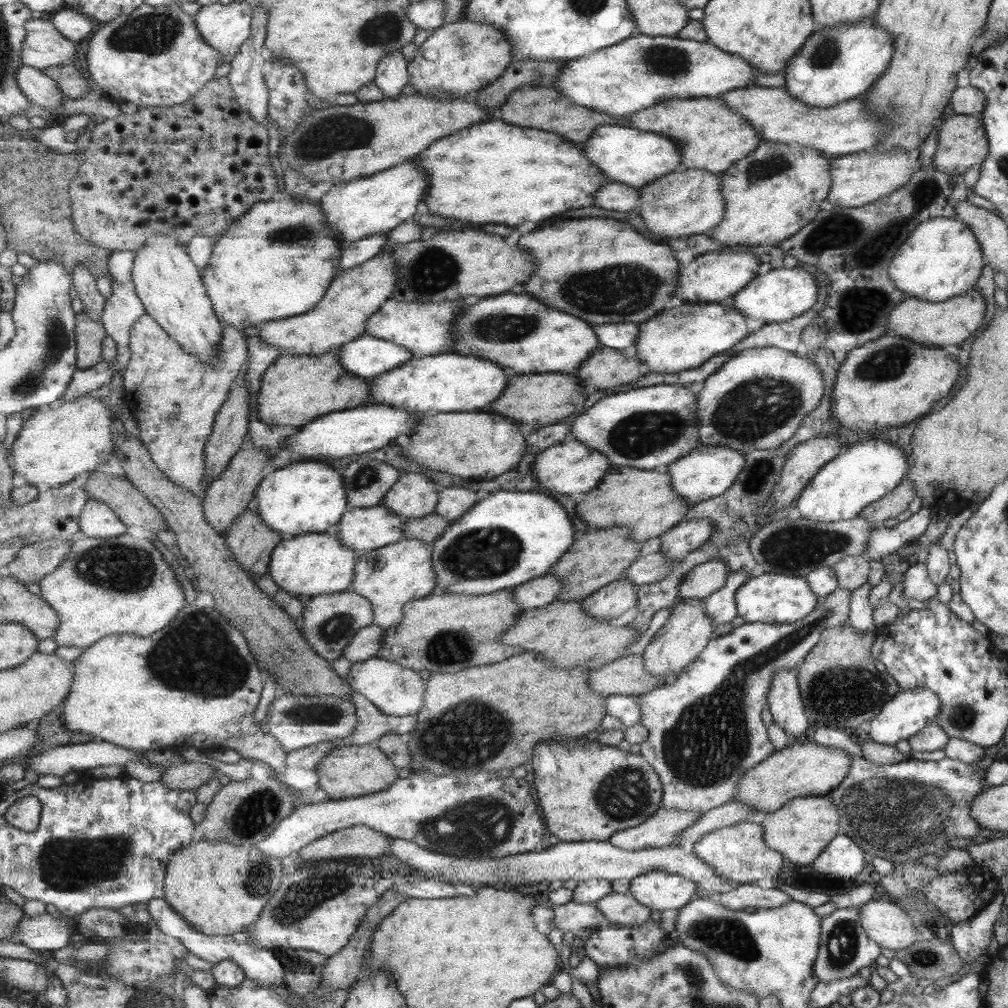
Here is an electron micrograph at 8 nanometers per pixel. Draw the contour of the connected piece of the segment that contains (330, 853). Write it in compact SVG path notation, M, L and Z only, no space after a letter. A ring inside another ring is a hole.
M360 824L359 826L332 832L330 835L304 846L299 851L298 862L391 855L391 841L391 836Z

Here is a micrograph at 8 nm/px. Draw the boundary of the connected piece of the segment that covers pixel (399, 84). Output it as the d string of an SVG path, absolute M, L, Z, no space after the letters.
M400 50L386 54L378 64L374 80L387 98L399 98L403 87L409 86L408 61Z

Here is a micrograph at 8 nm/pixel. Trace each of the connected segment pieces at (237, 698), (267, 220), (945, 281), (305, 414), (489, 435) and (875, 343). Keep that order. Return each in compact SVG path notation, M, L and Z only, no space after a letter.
M175 562L173 568L178 570L177 577L187 596L185 608L159 634L151 637L128 633L110 635L84 650L74 664L73 688L60 706L64 726L73 732L90 734L96 740L139 752L194 747L208 754L216 749L230 749L242 758L262 760L276 776L282 774L287 770L287 752L263 722L255 725L253 720L266 676L251 653L245 635L216 608L205 612L203 622L203 608L197 608L199 604L195 601L197 590L192 571L181 567L181 562Z
M285 196L281 202L259 202L218 237L211 262L202 272L207 294L211 297L221 324L233 328L260 326L312 311L326 295L341 264L340 242L326 221L319 200Z
M931 218L901 244L895 260L891 260L889 274L894 287L905 297L938 303L971 291L984 264L977 237L966 224L953 218Z
M339 352L319 356L281 355L262 375L258 399L255 399L259 406L258 417L265 424L290 430L332 412L363 407L371 396L370 380L345 370Z
M485 411L422 416L411 432L410 448L401 449L410 462L459 476L463 480L493 480L517 466L527 452L524 429L511 418Z
M881 335L878 339L854 347L839 363L834 386L829 397L831 417L836 424L859 432L884 432L893 426L901 427L917 417L923 418L937 400L944 397L957 380L958 360L936 346L921 346L900 336Z

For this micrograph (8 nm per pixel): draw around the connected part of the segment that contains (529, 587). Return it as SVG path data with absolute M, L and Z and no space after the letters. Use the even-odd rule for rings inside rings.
M548 573L514 588L513 600L521 609L533 610L545 607L556 601L561 580Z

